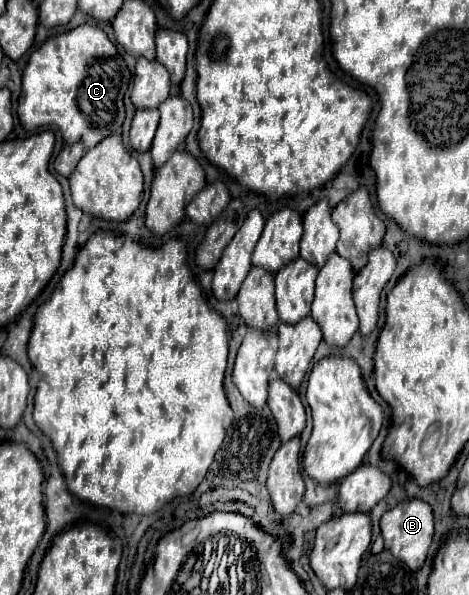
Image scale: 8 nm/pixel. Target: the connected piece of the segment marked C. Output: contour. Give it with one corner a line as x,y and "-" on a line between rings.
79,25
71,31
47,39
31,53
23,71
17,115
27,131
37,127
57,127
67,145
83,143
85,149
95,147
105,137
121,131
125,121
123,95
131,73
117,53
117,47
95,25

